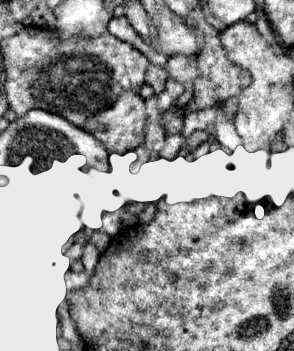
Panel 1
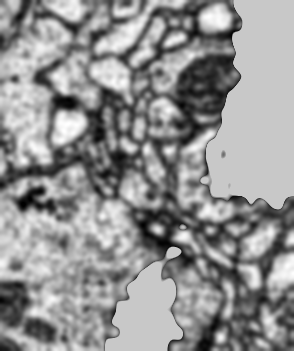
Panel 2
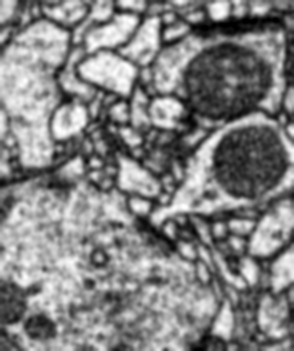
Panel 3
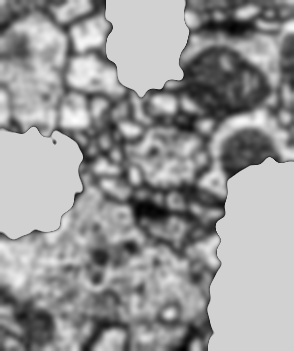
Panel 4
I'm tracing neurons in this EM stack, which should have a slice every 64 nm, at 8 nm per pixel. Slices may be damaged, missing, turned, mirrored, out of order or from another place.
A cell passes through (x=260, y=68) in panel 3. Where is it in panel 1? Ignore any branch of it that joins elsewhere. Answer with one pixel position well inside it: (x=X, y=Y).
(x=71, y=79)

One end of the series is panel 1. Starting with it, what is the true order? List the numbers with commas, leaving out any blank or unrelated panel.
1, 2, 3, 4

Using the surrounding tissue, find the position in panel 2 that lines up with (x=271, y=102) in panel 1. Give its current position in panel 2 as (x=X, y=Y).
(x=11, y=99)

